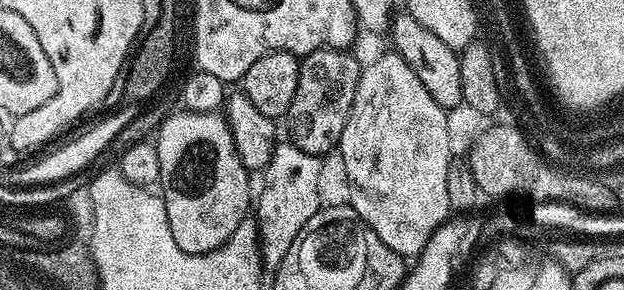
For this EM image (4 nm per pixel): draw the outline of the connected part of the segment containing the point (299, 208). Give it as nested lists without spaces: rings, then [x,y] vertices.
[[[290,141],[278,142],[262,175],[263,185],[255,199],[255,220],[258,241],[261,243],[262,268],[274,273],[287,255],[287,250],[303,225],[320,209],[317,197],[317,180],[322,158],[318,154],[299,151]]]

